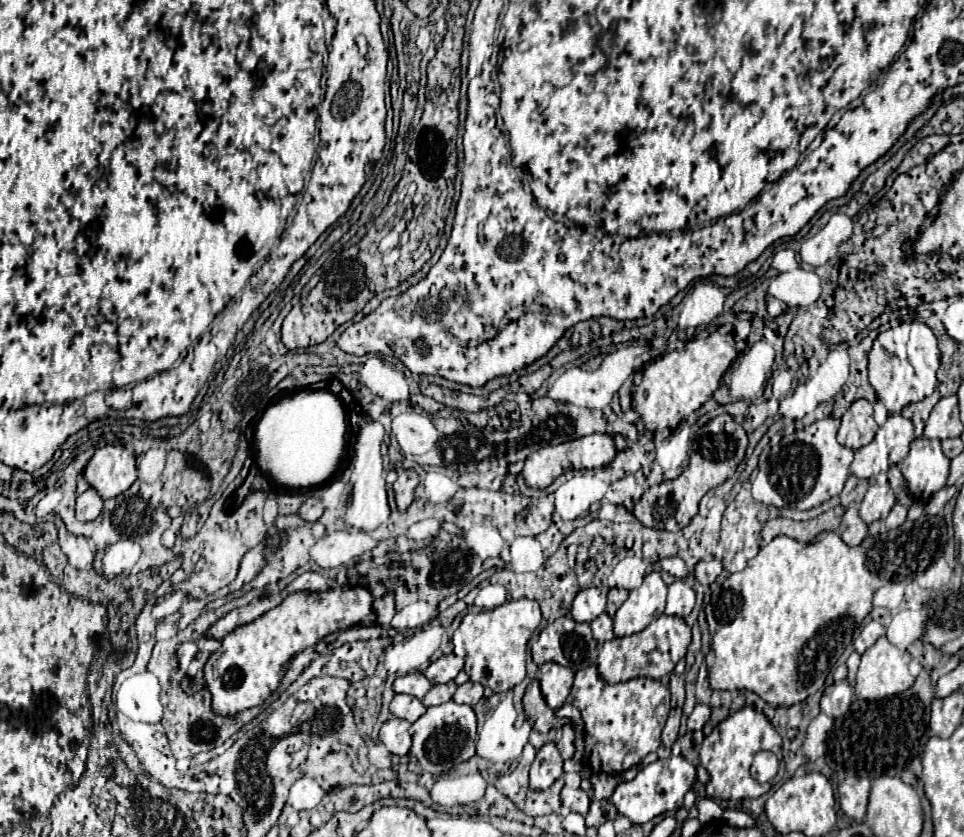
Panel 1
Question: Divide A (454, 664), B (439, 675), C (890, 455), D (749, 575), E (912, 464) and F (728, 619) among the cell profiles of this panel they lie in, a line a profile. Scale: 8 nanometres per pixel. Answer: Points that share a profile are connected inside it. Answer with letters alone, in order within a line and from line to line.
A B
C
D F
E

